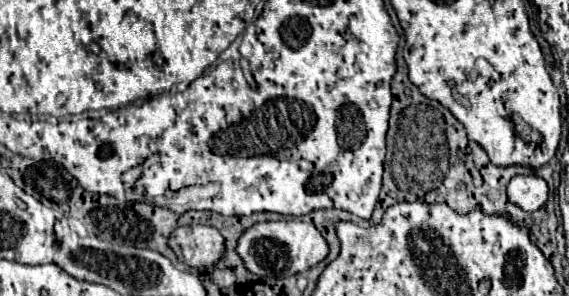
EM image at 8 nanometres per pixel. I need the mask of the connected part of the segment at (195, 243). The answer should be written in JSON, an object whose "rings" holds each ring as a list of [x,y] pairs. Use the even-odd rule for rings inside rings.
{"rings":[[[180,226],[170,234],[168,246],[192,268],[208,268],[224,254],[224,238],[214,226]]]}

